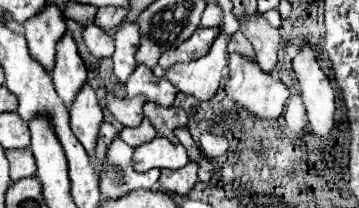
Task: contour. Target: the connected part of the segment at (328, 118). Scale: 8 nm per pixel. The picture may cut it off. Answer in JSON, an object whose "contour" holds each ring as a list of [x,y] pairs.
{"contour":[[[302,46],[292,60],[292,68],[298,78],[300,94],[308,112],[308,122],[312,130],[322,138],[332,138],[334,130],[334,88],[322,72],[316,54],[310,46]]]}

